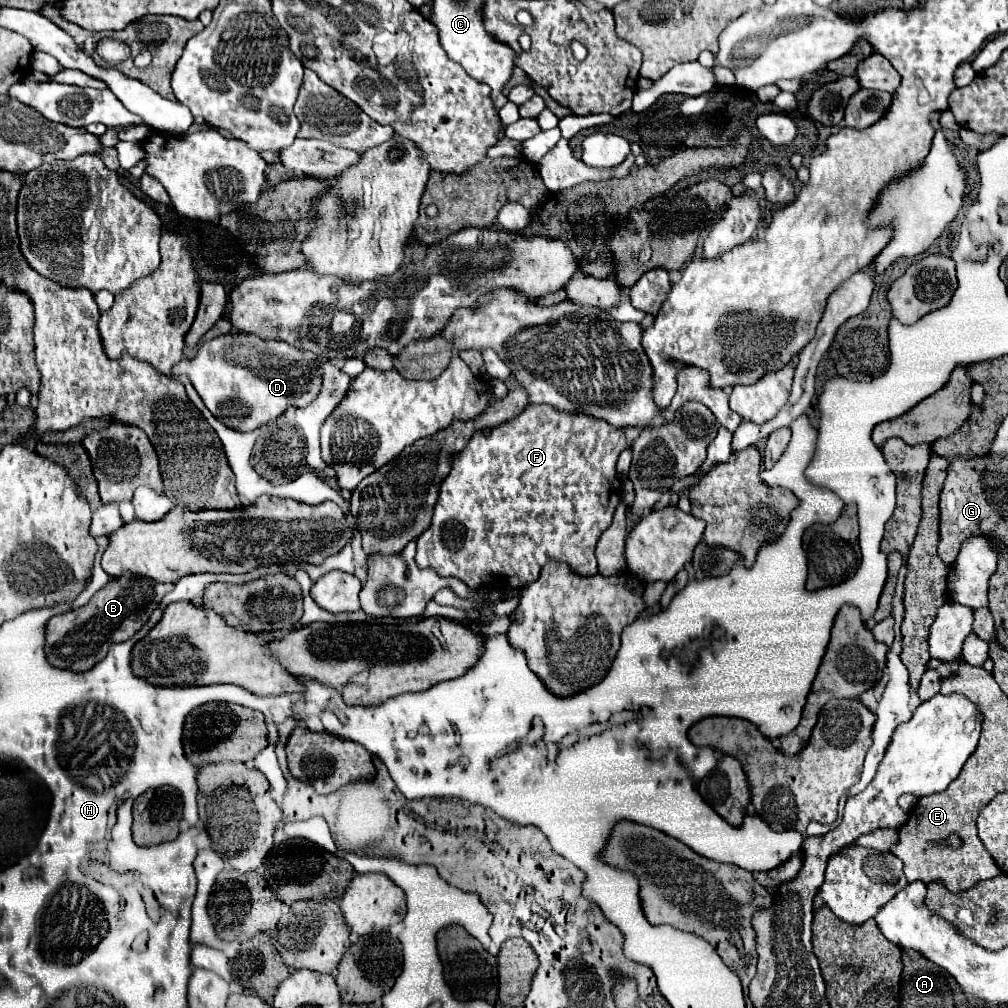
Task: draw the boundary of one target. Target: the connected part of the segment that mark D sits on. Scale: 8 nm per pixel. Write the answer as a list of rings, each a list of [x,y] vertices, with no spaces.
[[[224,334],[218,336],[206,344],[202,344],[198,356],[194,360],[182,360],[178,362],[172,372],[176,376],[186,374],[196,388],[198,396],[206,404],[206,408],[218,418],[222,424],[226,424],[232,430],[238,432],[252,432],[278,416],[282,416],[290,406],[308,406],[322,388],[322,358],[298,350],[290,346],[288,342],[280,340],[262,340],[254,334]]]

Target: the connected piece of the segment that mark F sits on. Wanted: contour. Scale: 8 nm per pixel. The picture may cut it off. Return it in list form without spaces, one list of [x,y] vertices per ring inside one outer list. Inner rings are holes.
[[[530,404],[520,416],[492,428],[490,434],[482,434],[480,430],[474,432],[470,442],[458,456],[454,456],[454,464],[450,470],[450,476],[442,482],[438,504],[434,508],[432,524],[430,528],[418,538],[418,552],[416,552],[416,564],[418,568],[434,568],[440,576],[454,576],[460,578],[470,590],[474,588],[496,588],[496,590],[522,590],[530,582],[538,580],[542,566],[548,560],[562,560],[574,568],[580,576],[590,576],[598,574],[598,564],[594,556],[594,548],[602,532],[612,524],[612,514],[616,510],[616,504],[620,502],[620,482],[616,476],[616,460],[620,452],[628,448],[624,440],[622,428],[616,428],[608,424],[606,420],[598,420],[594,416],[586,414],[568,414],[568,412],[558,412],[556,408],[550,408],[548,404]]]

